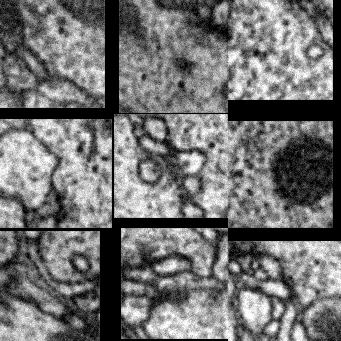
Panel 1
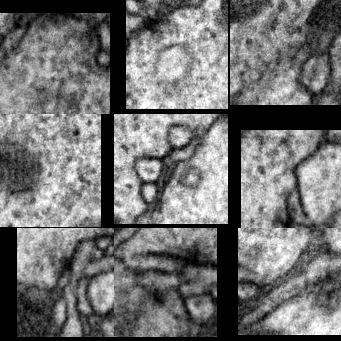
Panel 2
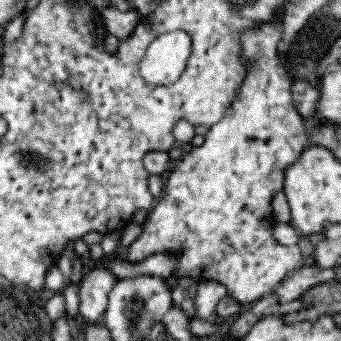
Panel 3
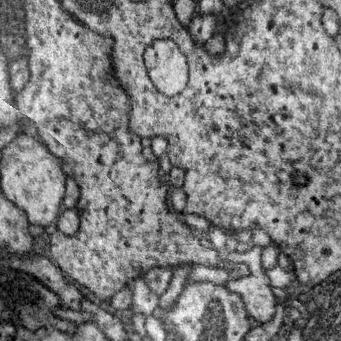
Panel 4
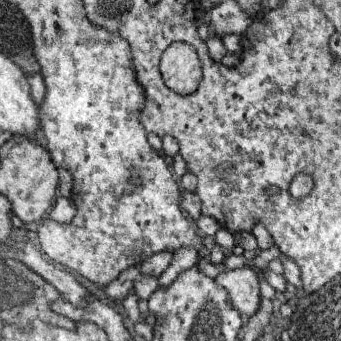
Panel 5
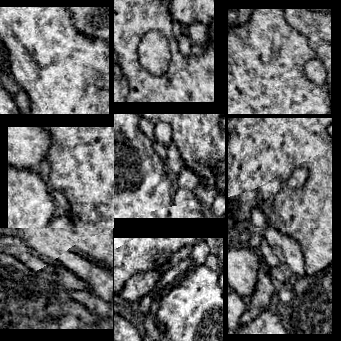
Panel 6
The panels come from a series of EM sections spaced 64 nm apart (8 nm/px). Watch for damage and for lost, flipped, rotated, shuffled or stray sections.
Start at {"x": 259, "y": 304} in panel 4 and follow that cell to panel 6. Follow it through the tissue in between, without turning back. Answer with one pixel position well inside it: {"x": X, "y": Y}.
{"x": 240, "y": 268}

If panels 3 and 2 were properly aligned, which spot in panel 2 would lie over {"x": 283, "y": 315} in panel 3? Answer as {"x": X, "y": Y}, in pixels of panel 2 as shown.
{"x": 301, "y": 300}

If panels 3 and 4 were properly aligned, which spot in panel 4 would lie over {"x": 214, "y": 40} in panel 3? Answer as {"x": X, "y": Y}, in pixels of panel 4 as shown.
{"x": 120, "y": 56}

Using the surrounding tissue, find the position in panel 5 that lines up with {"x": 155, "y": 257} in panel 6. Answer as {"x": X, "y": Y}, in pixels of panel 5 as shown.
{"x": 143, "y": 250}

